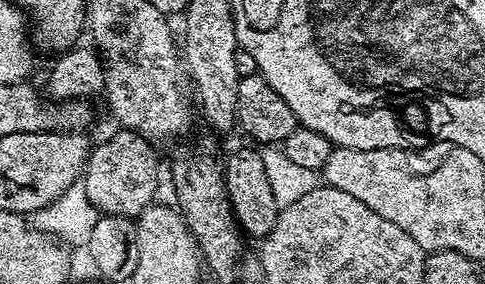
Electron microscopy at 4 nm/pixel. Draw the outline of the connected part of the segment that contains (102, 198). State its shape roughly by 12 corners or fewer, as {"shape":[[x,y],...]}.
{"shape":[[116,129],[82,184],[100,213],[138,217],[160,183],[153,140]]}

